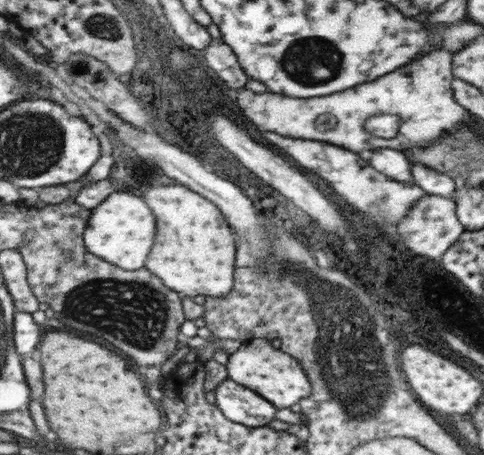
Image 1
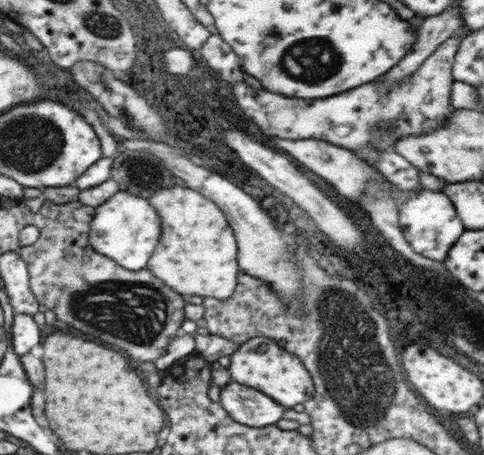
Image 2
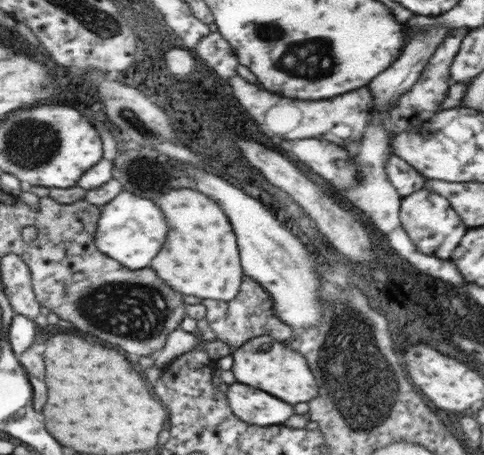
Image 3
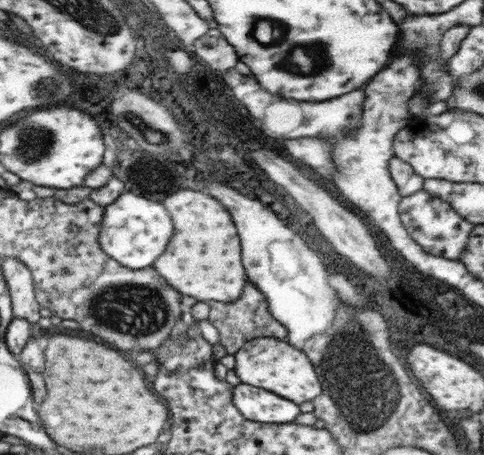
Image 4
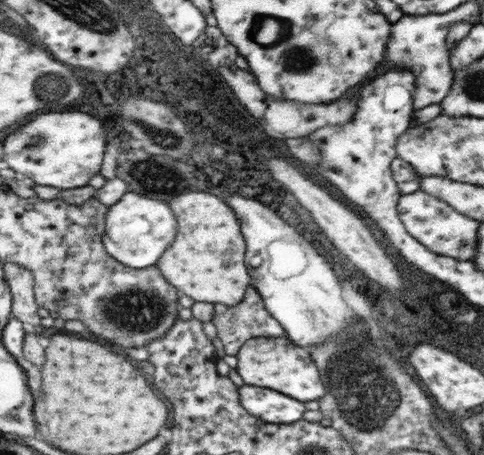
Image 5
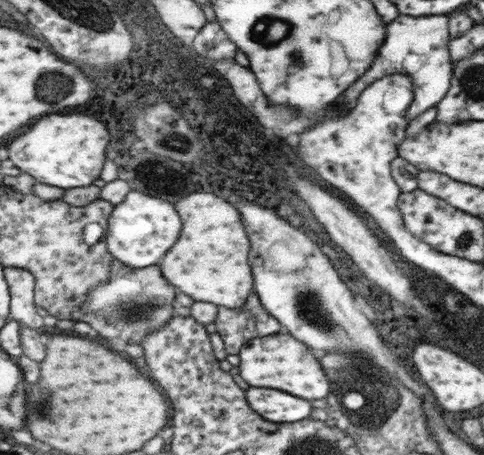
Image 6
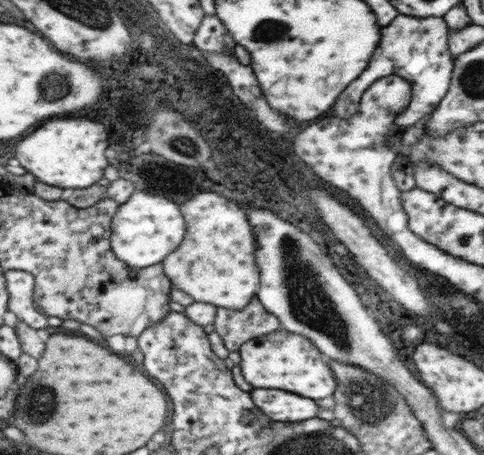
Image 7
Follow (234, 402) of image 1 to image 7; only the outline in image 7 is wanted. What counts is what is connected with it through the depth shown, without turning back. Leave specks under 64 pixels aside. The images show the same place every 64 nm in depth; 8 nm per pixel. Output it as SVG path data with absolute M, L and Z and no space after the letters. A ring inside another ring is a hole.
M253 388L249 394L255 396L253 398L255 408L277 422L287 424L287 422L315 420L319 412L311 398L301 398L291 392L281 392L271 388Z

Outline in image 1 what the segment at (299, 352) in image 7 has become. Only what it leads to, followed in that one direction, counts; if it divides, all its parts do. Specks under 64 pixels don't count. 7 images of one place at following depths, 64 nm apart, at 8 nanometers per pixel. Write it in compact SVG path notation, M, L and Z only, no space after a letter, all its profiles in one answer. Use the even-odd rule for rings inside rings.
M253 338L243 342L233 354L229 354L227 360L227 376L229 380L235 380L237 384L255 390L259 396L267 398L275 408L295 408L301 400L307 400L311 386L307 382L307 376L303 374L301 366L297 364L299 360L291 358L287 352L273 348L267 340L263 338Z

